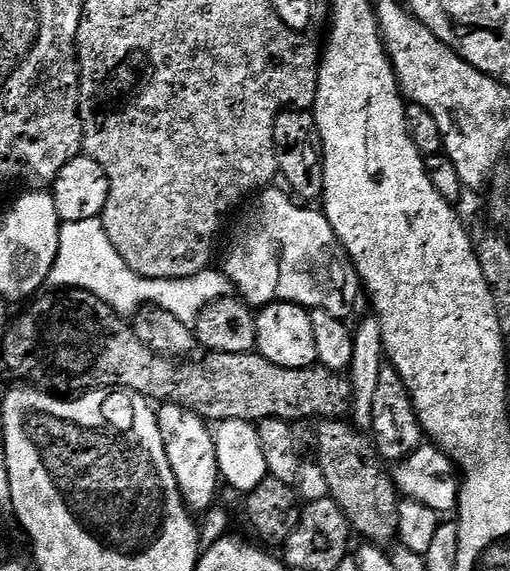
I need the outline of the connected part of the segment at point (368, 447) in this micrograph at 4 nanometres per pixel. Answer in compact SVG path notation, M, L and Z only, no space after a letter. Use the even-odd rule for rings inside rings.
M327 419L319 422L317 427L316 462L328 479L329 498L337 501L348 517L351 528L357 534L359 531L369 544L393 544L400 525L400 496L398 488L394 486L394 476L379 455L373 438L365 430L355 427L353 422L342 419Z

